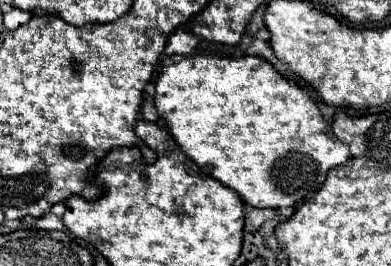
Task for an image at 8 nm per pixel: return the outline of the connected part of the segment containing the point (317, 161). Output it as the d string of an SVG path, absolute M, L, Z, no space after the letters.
M171 55L161 61L161 71L153 85L157 115L181 151L201 169L207 167L207 175L237 191L249 207L277 209L297 205L321 187L329 169L349 159L349 147L325 133L327 123L311 97L261 57L225 59L213 55Z

